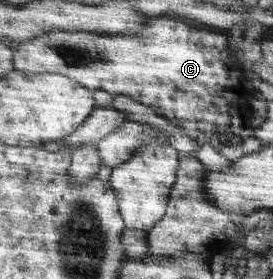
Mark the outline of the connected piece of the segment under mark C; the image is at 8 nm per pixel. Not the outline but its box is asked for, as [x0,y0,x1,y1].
[16,16,257,146]

